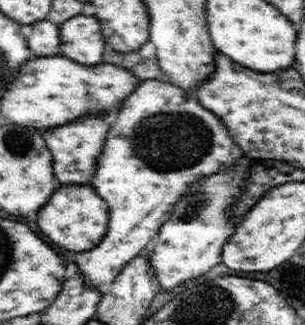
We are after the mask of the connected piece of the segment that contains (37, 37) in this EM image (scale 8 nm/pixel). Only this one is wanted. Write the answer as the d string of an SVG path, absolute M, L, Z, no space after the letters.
M48 19L37 21L27 43L36 57L54 57L59 54L60 27Z

